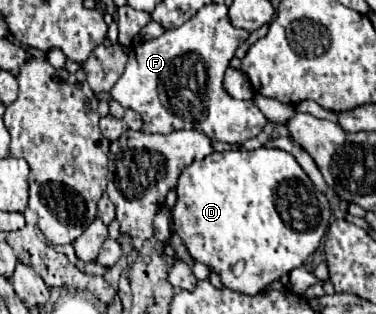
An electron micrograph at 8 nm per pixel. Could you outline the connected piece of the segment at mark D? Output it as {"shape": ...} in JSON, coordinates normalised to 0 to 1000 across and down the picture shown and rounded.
{"shape":[[[729,468],[564,487],[537,513],[516,513],[479,557],[468,615],[473,634],[457,672],[463,729],[511,825],[574,863],[596,914],[665,946],[798,850],[851,780],[883,685],[862,615],[835,596],[793,513],[771,487]]]}

